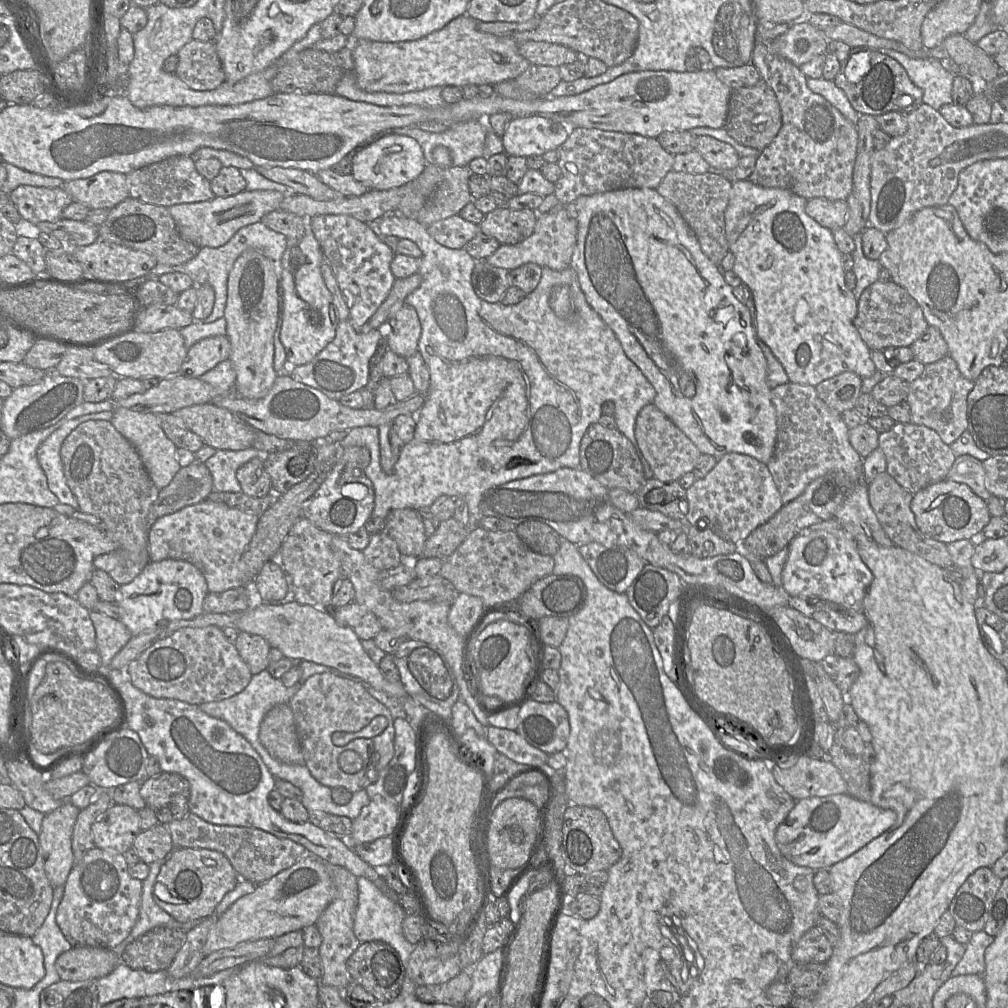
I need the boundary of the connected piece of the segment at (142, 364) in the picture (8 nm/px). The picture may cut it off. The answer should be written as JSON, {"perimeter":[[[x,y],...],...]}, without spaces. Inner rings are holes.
{"perimeter":[[[166,329],[155,333],[135,331],[94,350],[95,360],[108,365],[117,377],[156,377],[160,380],[179,374],[186,355],[187,349],[180,329]]]}

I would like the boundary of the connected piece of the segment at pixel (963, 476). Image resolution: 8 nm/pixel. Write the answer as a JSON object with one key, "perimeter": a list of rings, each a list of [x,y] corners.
{"perimeter":[[[964,454],[956,457],[947,479],[966,484],[985,501],[992,496],[986,488],[986,475],[982,462],[971,455]]]}

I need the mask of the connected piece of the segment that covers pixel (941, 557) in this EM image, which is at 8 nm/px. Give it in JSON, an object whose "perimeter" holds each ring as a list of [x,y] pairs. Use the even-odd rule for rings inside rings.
{"perimeter":[[[886,472],[878,474],[868,485],[868,497],[877,519],[894,545],[908,550],[941,568],[947,568],[953,564],[947,545],[925,536],[919,530],[910,508],[913,494],[898,484],[892,476]]]}

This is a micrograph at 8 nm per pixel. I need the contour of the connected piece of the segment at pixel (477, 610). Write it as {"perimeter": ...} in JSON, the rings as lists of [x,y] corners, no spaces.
{"perimeter":[[[459,593],[451,605],[448,622],[462,636],[462,646],[476,627],[485,609],[480,597]]]}

